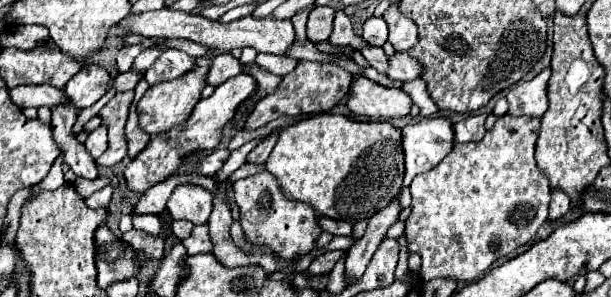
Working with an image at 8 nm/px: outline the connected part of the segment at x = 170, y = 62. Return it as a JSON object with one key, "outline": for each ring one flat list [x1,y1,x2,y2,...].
{"outline":[[167,48,157,62,145,72,145,80,149,82,149,86,153,86,155,82,163,82,163,80,173,80,183,76,187,70,195,68,195,58,187,56,181,50,175,48]]}

